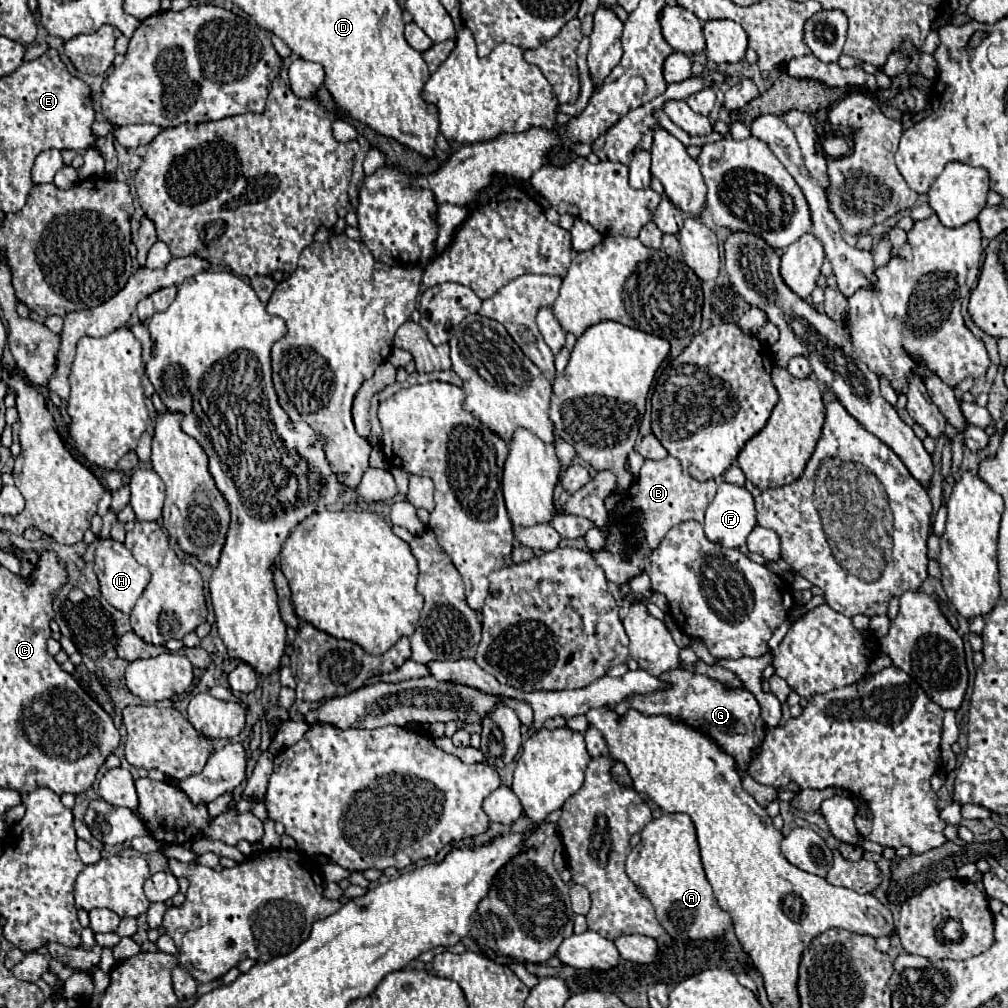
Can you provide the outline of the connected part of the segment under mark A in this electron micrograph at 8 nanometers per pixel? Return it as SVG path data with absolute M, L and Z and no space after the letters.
M662 814L658 820L652 820L642 832L642 840L632 848L632 852L626 858L626 874L630 880L638 886L638 890L654 904L656 918L662 924L662 928L672 938L684 938L684 940L716 940L724 936L724 932L732 926L730 914L724 912L712 894L712 886L706 880L702 860L700 860L700 848L696 840L696 830L688 814Z

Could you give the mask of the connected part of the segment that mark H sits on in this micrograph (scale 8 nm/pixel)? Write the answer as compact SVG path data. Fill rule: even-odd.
M98 540L98 546L96 546L96 560L94 560L94 572L98 576L98 582L100 582L100 592L102 596L120 612L124 614L130 614L136 600L142 596L144 588L148 586L150 582L150 572L146 566L138 564L136 558L132 556L132 552L120 544L120 542L114 542L114 540Z

